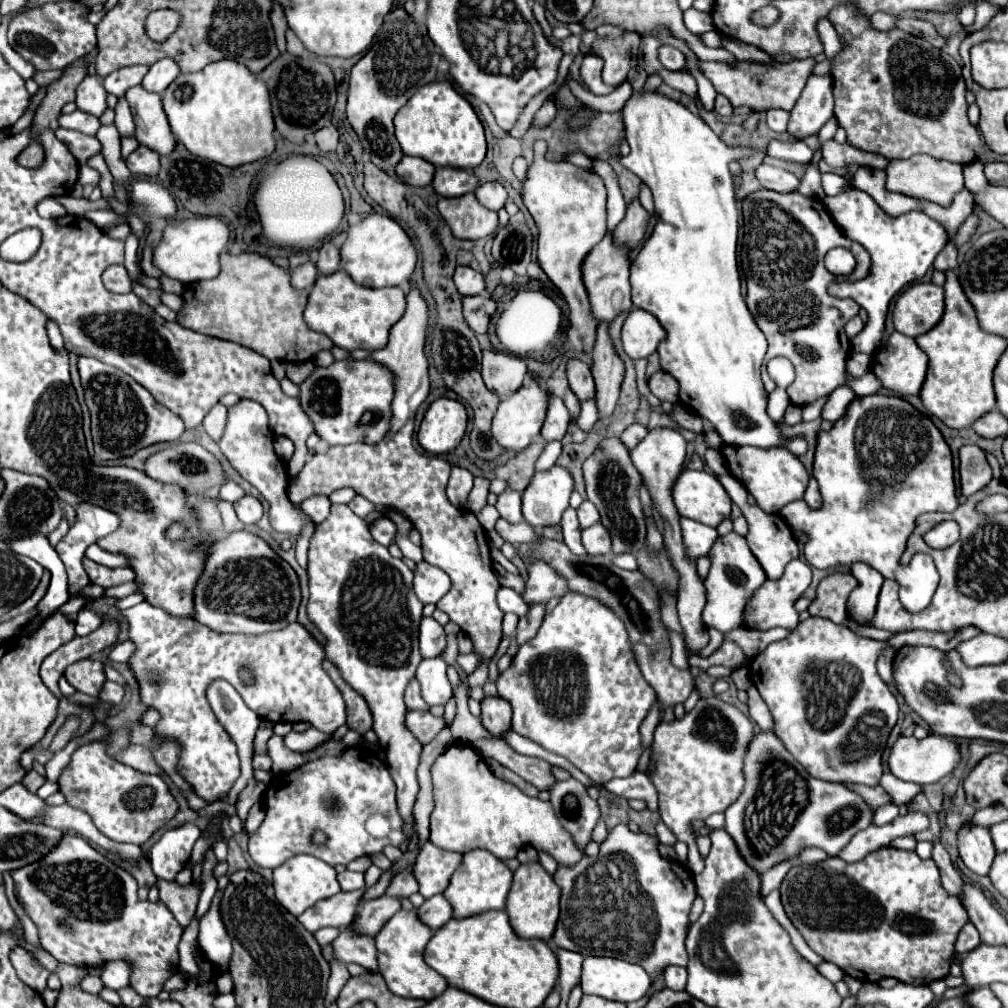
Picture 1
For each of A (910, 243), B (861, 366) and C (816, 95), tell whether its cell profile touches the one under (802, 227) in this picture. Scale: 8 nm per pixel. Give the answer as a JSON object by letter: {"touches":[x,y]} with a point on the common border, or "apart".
{"A":{"touches":[843,279]},"B":{"touches":[845,369]},"C":"apart"}

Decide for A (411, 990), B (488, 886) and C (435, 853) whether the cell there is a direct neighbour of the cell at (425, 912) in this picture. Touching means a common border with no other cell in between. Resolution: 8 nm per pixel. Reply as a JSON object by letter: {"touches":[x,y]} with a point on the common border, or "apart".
{"A":{"touches":[423,921]},"B":{"touches":[449,902]},"C":{"touches":[433,895]}}

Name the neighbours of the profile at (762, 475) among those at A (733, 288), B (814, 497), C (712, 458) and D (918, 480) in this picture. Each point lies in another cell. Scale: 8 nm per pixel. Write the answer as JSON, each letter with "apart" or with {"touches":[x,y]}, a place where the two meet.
{"A":{"touches":[764,448]},"B":{"touches":[806,487]},"C":{"touches":[723,461]},"D":{"touches":[789,503]}}

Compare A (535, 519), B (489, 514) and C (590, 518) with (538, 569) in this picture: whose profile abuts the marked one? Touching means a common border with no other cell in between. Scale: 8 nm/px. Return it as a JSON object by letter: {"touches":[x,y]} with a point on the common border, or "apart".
{"A":"apart","B":"apart","C":"apart"}

